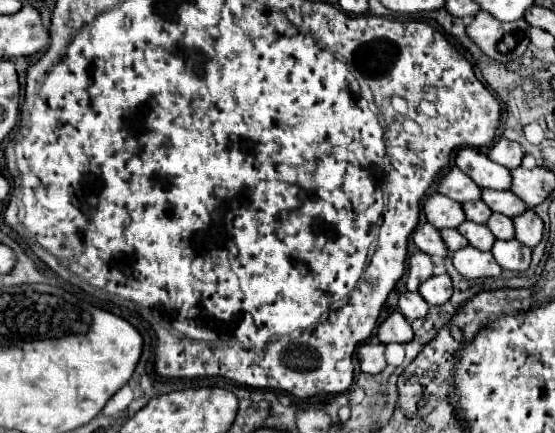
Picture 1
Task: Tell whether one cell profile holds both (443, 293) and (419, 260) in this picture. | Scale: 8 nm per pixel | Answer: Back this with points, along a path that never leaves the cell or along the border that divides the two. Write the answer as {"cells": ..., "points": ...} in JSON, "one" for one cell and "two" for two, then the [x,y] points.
{"cells":"two","points":[[418,291],[419,286],[421,286],[421,284],[425,282],[425,280],[428,280],[429,278],[431,278],[431,276],[434,276],[436,274]]}

